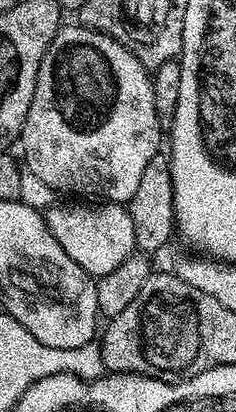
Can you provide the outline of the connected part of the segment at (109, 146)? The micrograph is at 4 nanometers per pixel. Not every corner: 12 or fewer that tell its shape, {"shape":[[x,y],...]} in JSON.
{"shape":[[51,38],[19,137],[54,193],[128,205],[163,148],[151,72]]}

